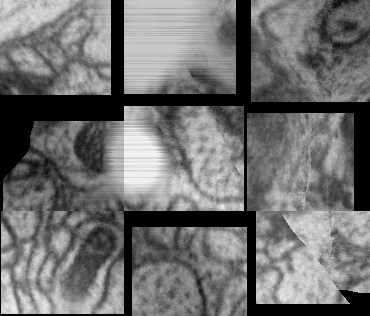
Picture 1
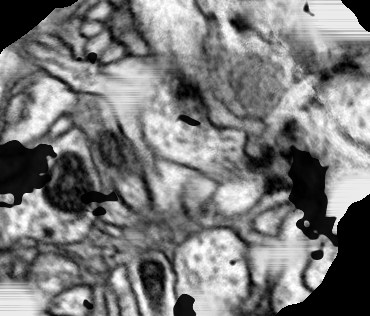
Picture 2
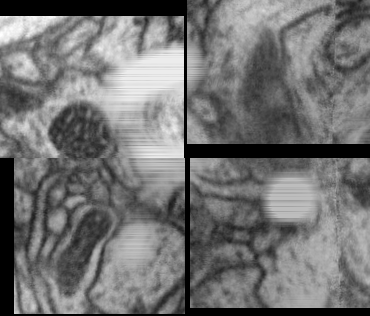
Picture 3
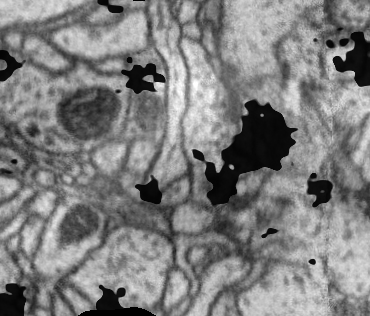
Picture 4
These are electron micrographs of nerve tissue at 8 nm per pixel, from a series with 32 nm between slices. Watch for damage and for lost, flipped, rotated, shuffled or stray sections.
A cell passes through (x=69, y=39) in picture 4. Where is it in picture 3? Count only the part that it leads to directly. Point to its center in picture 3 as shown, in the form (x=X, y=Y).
(x=117, y=45)

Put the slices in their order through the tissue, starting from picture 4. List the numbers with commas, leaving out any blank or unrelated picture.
4, 2, 1, 3

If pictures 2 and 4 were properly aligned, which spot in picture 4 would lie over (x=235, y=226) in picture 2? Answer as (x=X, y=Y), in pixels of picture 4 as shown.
(x=175, y=244)

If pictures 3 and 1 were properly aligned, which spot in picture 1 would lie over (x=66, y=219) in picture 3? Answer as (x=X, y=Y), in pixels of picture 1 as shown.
(x=70, y=236)

